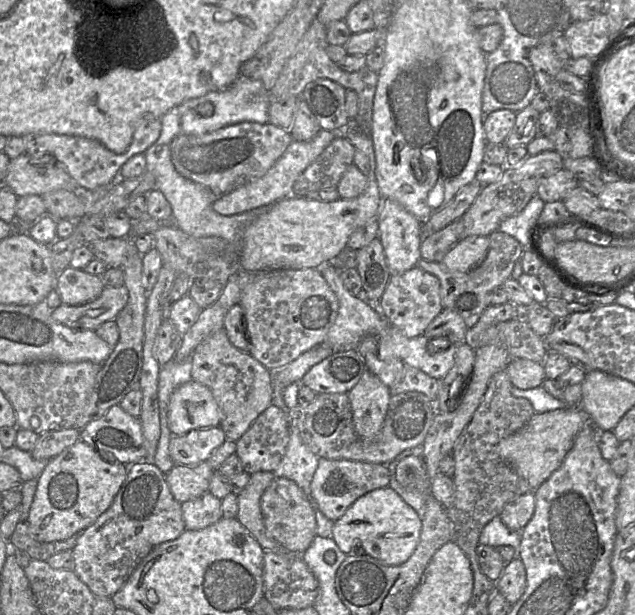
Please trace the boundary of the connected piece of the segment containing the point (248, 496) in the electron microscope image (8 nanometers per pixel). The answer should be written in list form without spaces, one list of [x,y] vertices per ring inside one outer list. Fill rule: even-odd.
[[[260,471],[250,476],[249,483],[238,495],[237,519],[246,527],[265,551],[284,551],[281,546],[267,534],[261,511],[261,497],[275,475],[270,471]]]

